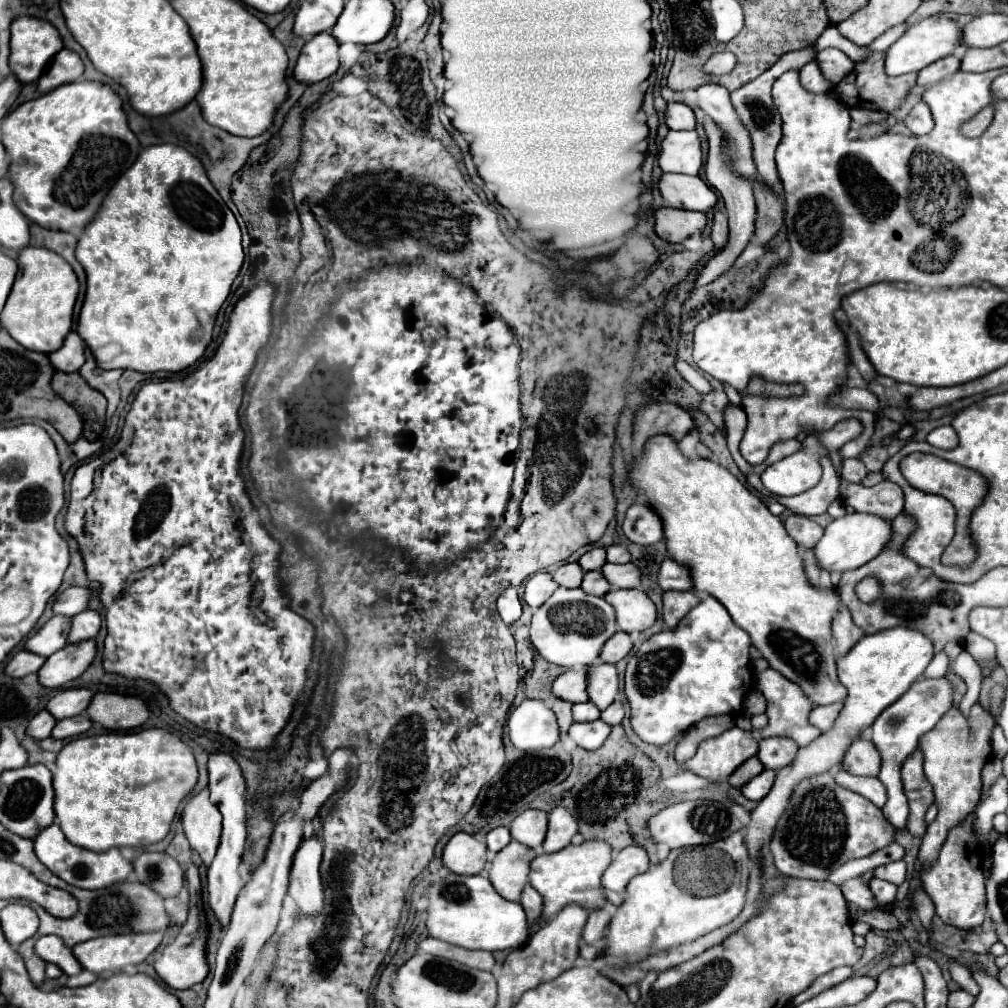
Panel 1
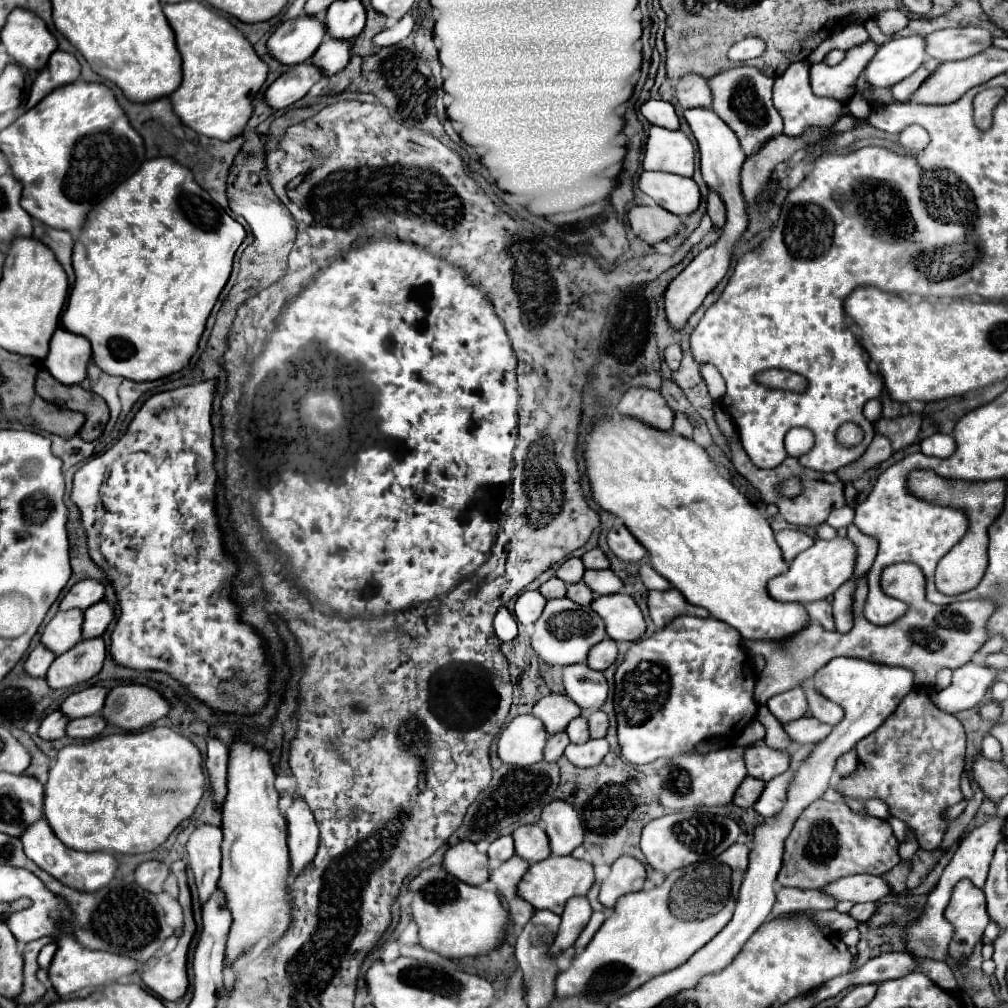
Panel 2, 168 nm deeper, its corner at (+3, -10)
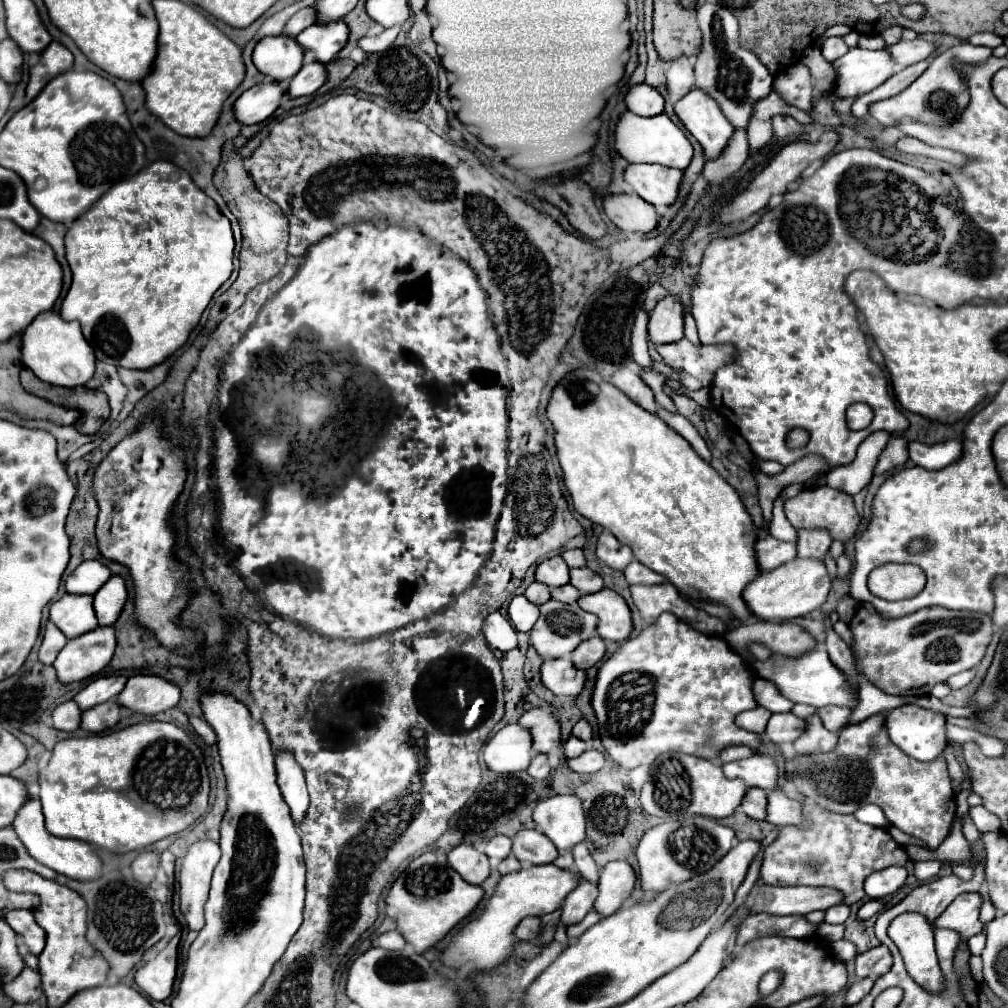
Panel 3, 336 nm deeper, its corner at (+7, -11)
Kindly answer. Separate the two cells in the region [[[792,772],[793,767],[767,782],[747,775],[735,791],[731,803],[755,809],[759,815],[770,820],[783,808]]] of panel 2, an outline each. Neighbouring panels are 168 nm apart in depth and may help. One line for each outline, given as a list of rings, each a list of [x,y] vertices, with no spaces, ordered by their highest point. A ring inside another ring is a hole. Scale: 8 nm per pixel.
[[[793,767],[788,769],[787,772],[765,782],[763,792],[755,801],[752,809],[755,809],[766,820],[773,818],[783,808],[788,785],[792,779],[792,772]]]
[[[747,775],[739,785],[738,790],[735,791],[731,803],[741,808],[753,808],[755,801],[762,794],[764,787],[764,781]]]

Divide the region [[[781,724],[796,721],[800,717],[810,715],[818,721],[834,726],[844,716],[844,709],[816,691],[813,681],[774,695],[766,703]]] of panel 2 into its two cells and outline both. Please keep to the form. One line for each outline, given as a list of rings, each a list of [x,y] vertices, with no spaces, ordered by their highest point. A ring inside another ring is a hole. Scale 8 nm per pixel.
[[[813,681],[803,683],[800,688],[804,691],[808,701],[808,712],[810,716],[831,726],[841,721],[841,718],[844,716],[844,709],[839,704],[820,695],[819,691],[816,691]]]
[[[800,686],[789,691],[774,695],[766,703],[772,713],[781,724],[796,721],[800,717],[809,715],[808,701]]]

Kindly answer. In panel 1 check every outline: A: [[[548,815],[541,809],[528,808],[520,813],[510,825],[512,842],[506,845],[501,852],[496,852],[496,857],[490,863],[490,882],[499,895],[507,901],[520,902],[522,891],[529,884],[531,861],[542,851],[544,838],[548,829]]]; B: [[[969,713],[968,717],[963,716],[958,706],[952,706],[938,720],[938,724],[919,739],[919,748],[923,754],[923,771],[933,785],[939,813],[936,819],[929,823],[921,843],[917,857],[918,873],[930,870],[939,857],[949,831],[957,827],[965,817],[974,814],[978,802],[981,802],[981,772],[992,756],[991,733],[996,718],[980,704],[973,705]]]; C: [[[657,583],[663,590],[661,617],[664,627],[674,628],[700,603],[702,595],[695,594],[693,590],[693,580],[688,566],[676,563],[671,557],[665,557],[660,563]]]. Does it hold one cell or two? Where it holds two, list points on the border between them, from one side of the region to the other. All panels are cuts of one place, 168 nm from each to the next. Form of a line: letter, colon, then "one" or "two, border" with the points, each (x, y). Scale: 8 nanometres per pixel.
A: two, border (513, 840), (518, 840), (539, 851)
B: one
C: two, border (692, 590), (671, 589), (663, 591)

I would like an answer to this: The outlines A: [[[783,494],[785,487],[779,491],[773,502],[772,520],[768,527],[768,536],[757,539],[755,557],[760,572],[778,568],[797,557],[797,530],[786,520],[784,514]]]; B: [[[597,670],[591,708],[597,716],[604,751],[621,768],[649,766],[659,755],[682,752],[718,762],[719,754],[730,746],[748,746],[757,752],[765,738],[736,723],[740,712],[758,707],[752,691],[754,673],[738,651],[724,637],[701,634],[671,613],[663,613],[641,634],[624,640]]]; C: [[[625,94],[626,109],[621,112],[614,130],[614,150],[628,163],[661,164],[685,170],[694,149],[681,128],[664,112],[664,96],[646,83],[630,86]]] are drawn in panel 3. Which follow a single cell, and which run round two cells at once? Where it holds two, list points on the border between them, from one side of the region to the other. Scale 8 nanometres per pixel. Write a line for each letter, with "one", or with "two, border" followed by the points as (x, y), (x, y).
A: two, border (768, 535), (776, 536), (785, 541), (791, 541), (795, 545)
B: one
C: two, border (626, 109), (644, 116), (663, 112)

